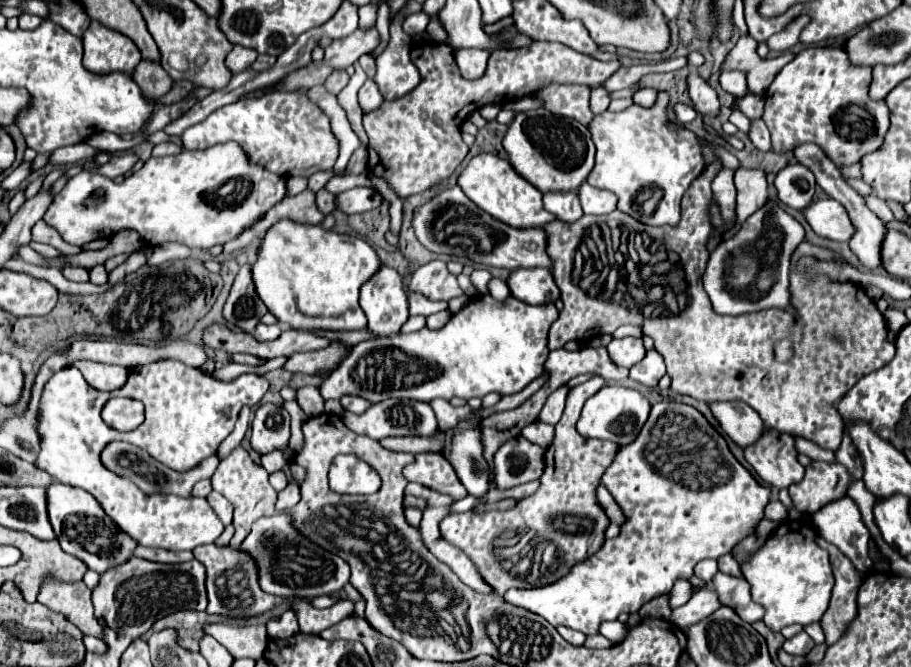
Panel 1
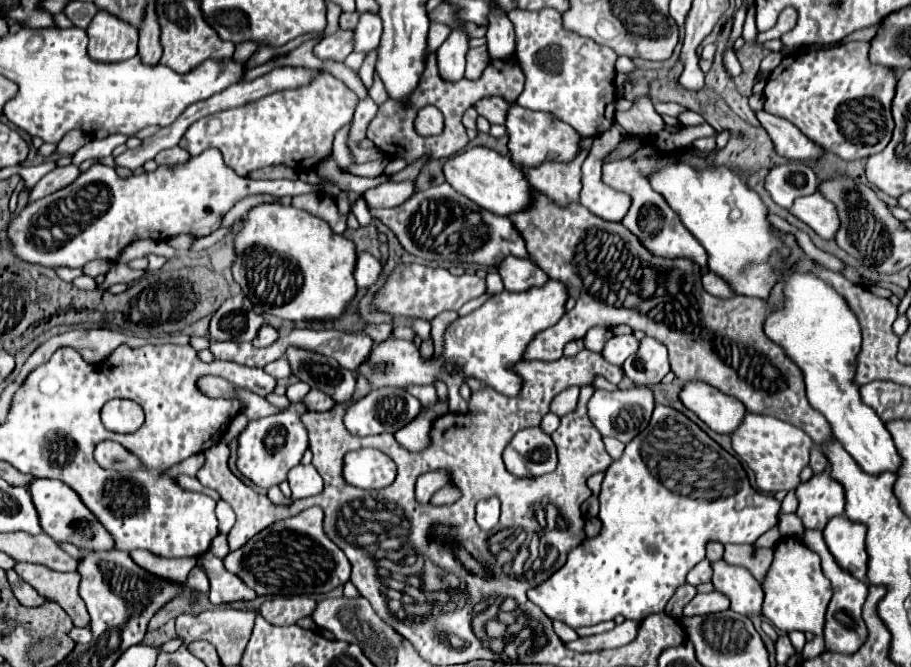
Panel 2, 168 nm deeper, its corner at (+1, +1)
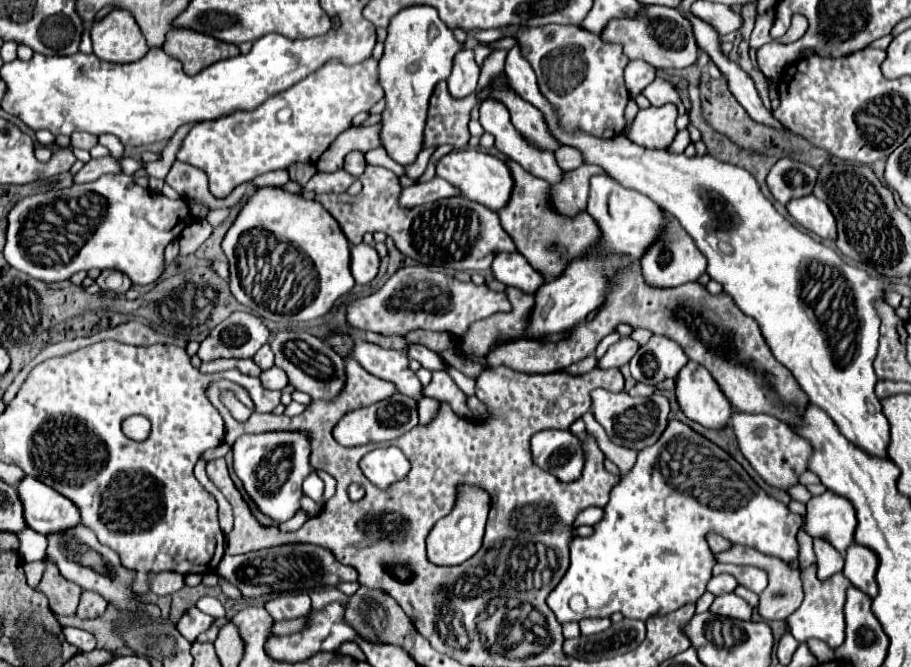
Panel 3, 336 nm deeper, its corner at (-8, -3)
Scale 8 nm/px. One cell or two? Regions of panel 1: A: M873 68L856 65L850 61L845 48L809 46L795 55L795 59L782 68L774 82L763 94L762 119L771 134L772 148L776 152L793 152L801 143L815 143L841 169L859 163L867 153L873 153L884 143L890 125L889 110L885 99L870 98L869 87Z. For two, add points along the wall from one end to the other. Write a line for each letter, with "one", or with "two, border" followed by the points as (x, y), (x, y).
A: one

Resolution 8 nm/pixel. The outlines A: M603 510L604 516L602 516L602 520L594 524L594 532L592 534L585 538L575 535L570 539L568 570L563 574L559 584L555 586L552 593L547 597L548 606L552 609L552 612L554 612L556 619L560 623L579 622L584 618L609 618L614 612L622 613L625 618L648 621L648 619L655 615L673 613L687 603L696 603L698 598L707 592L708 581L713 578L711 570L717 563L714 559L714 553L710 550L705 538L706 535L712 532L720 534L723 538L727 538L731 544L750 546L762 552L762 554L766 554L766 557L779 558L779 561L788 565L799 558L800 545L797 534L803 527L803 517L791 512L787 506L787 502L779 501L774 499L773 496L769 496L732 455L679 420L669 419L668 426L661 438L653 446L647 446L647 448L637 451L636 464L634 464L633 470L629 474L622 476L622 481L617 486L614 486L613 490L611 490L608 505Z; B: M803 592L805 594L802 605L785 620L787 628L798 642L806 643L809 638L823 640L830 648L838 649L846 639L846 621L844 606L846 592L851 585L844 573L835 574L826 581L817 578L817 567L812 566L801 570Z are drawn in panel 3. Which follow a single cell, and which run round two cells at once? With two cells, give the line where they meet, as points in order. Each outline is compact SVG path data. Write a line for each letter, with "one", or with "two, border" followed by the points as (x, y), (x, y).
A: one
B: one

